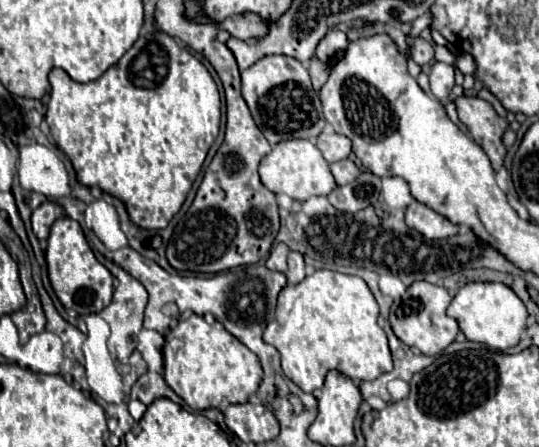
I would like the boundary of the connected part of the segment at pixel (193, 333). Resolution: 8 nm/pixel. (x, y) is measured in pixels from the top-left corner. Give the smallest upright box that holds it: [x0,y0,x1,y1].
[163,314,263,410]

